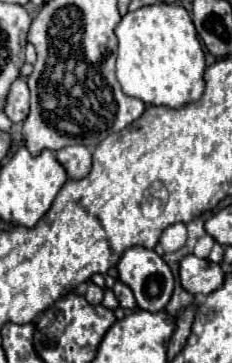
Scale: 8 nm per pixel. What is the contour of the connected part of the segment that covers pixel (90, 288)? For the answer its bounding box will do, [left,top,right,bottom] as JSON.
[85,282,103,306]

